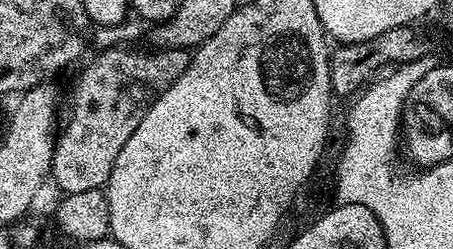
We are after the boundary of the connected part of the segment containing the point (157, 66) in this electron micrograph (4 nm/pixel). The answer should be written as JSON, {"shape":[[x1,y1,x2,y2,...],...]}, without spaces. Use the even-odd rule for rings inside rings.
{"shape":[[132,48,101,49,96,59,81,72,72,86,72,103,68,106,68,123,59,131,52,151,51,181,56,181,58,189,65,195,104,188,108,185,108,177,114,168,114,160,118,160,118,152,130,140,134,128,142,124,142,116,186,72,187,50,165,50,163,48,147,48,148,50,130,50]]}

